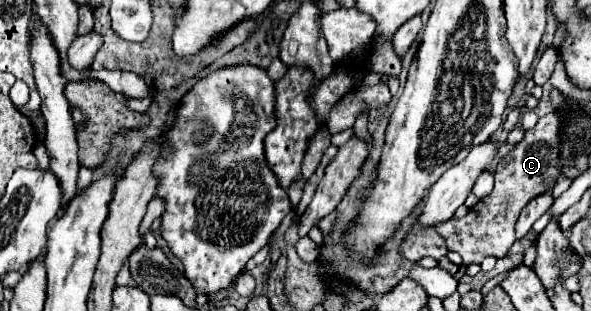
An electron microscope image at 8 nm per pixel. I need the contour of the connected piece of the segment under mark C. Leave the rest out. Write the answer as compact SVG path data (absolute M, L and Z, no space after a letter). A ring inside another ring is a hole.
M547 114L539 118L539 122L525 132L525 138L507 152L495 170L495 188L489 196L481 198L465 218L457 220L451 218L449 222L441 222L439 226L433 226L435 232L443 236L447 242L447 248L451 252L457 252L463 258L463 264L481 264L487 256L503 258L511 244L515 242L515 222L521 214L521 208L533 200L533 196L541 196L541 192L551 192L559 168L557 168L557 152L559 152L559 128L561 128L561 116L559 114Z

